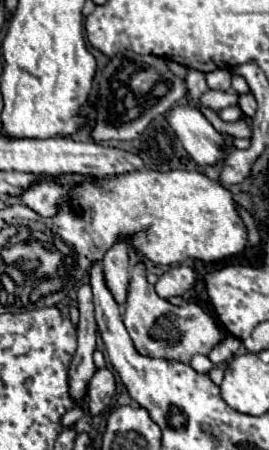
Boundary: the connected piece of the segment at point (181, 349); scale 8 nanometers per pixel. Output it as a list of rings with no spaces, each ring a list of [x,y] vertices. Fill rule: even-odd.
[[[137,263],[131,269],[131,283],[123,311],[123,323],[129,329],[129,335],[135,343],[135,349],[149,357],[163,357],[173,359],[179,363],[191,363],[191,357],[201,353],[209,355],[209,351],[223,341],[223,331],[219,329],[217,321],[199,305],[187,303],[183,307],[175,307],[169,301],[155,295],[155,288],[147,281],[145,263]],[[177,339],[177,341],[165,341]]]

